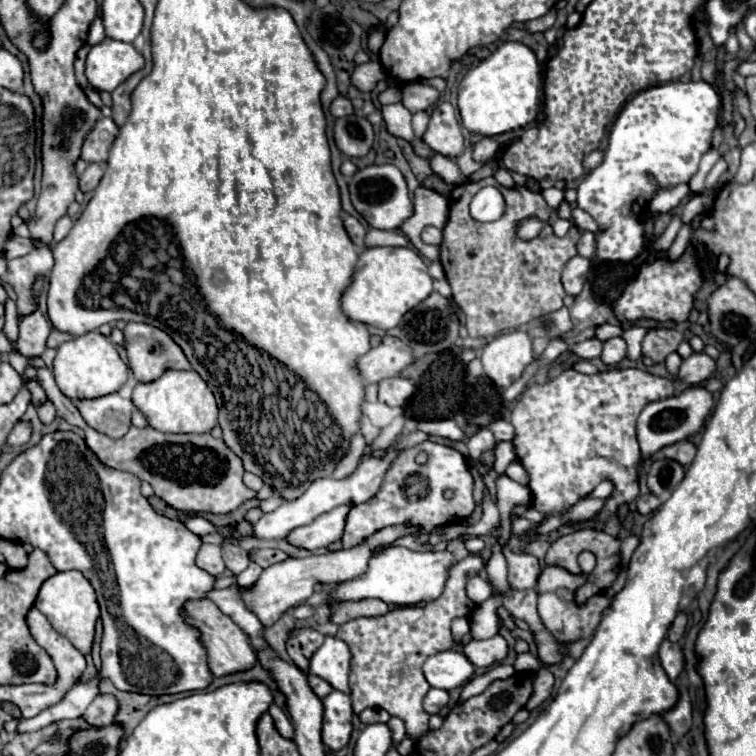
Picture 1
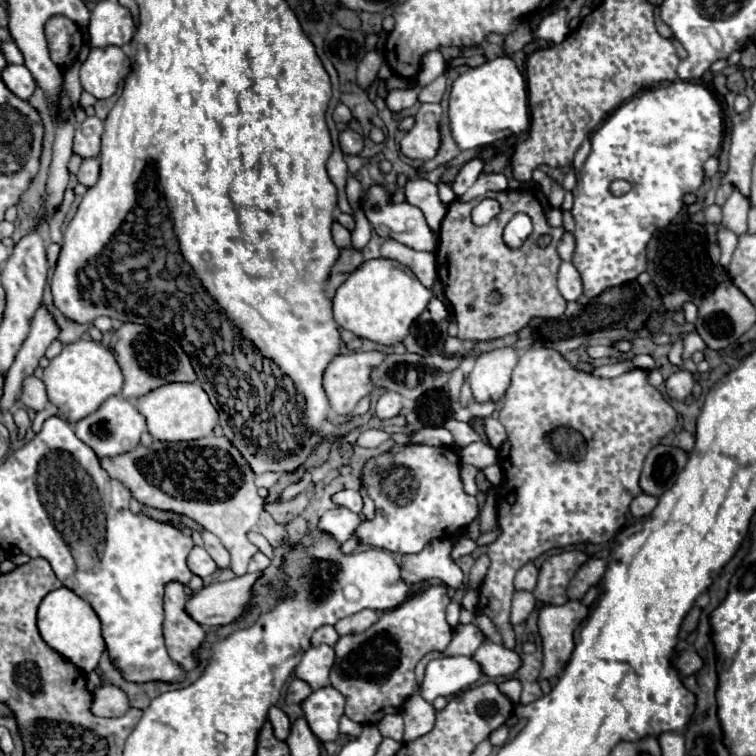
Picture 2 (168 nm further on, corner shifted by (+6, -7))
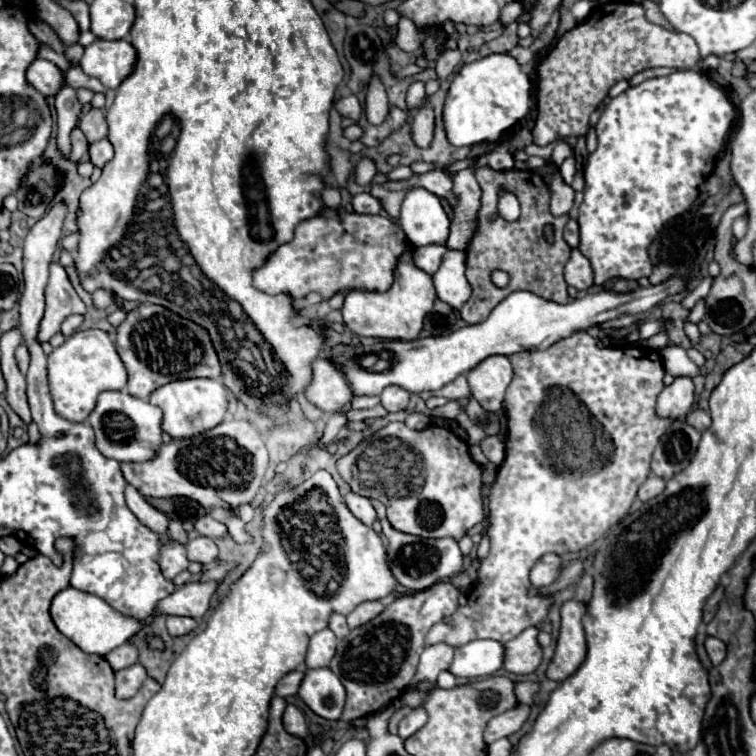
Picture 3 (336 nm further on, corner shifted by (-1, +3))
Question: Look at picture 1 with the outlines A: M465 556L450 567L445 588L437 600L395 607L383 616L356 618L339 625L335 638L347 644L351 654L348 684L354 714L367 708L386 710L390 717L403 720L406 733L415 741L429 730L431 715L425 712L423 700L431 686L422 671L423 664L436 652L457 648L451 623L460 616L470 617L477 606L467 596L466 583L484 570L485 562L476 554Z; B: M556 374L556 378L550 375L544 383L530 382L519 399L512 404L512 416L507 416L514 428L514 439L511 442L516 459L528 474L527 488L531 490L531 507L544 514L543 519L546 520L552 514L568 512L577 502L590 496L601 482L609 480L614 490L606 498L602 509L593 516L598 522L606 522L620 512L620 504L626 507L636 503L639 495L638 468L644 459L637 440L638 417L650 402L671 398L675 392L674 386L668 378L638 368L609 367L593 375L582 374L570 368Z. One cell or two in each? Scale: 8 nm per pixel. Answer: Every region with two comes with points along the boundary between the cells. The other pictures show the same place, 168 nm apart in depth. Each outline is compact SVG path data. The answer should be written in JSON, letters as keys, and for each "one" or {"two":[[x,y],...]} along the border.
{"A":"one","B":"one"}

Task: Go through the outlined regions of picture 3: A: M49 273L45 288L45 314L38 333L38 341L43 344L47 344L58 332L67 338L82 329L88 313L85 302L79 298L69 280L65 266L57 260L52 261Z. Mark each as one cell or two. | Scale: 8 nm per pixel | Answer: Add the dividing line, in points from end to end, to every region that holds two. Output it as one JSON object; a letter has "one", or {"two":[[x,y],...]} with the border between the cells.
{"A":{"two":[[84,315],[82,313],[68,315],[62,321],[59,328],[60,331]]}}

